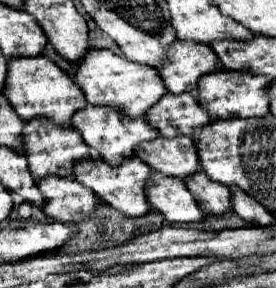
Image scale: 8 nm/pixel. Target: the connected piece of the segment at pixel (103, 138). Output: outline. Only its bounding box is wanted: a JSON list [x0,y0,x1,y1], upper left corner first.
[72,107,160,165]

